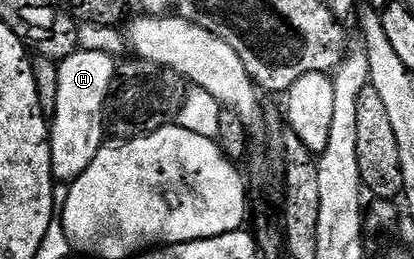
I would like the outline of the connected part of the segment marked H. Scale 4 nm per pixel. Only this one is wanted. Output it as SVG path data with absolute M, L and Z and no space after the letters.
M81 49L58 63L60 94L56 97L56 113L50 129L50 152L55 180L72 181L92 165L92 157L104 146L104 112L106 94L114 80L115 56Z

